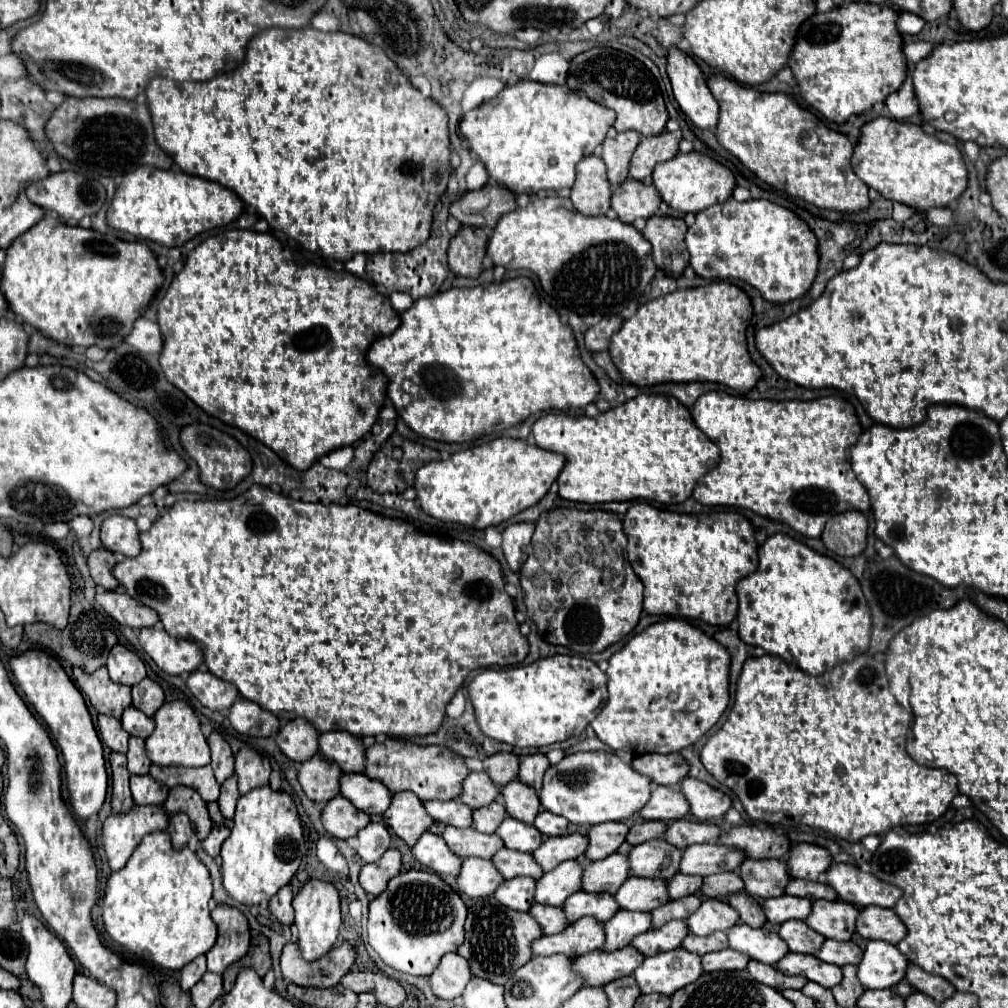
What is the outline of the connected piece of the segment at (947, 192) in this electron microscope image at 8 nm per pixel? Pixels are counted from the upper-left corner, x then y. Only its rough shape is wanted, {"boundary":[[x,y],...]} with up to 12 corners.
{"boundary":[[920,125],[862,127],[854,173],[918,213],[968,187],[956,145]]}

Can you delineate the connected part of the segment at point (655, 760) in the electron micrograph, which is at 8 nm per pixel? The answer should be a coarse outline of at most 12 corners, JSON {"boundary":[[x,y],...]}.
{"boundary":[[680,753],[640,755],[634,771],[656,785],[678,785],[688,773]]}

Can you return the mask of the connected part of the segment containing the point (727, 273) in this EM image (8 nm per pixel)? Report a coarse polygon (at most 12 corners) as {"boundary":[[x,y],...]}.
{"boundary":[[768,199],[696,213],[696,275],[770,303],[810,289],[818,241]]}

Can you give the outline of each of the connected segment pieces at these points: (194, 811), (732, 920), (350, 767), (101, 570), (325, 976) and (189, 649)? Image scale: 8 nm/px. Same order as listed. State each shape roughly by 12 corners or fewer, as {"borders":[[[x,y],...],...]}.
{"borders":[[[190,787],[170,789],[162,805],[168,815],[186,813],[196,837],[212,829],[206,803]],[[704,899],[686,919],[692,935],[726,931],[738,923],[728,903]],[[348,731],[322,733],[320,753],[342,773],[364,773],[364,745]],[[96,549],[88,555],[88,569],[96,585],[116,589],[110,569],[114,553]],[[296,943],[280,955],[288,983],[320,989],[350,971],[354,949],[340,943],[330,955],[306,963]],[[160,627],[140,629],[138,641],[168,675],[204,663],[196,643]]]}

